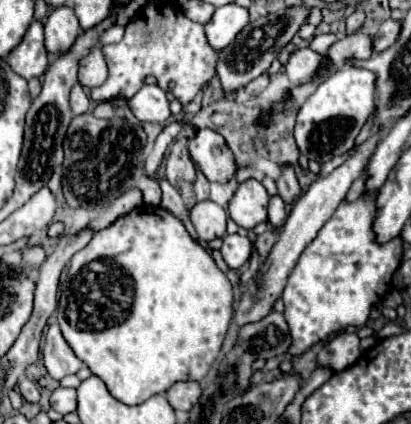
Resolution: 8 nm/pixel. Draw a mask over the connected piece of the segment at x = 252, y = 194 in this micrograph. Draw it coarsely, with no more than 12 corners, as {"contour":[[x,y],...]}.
{"contour":[[256,179],[238,185],[228,205],[236,225],[266,221],[270,195]]}

